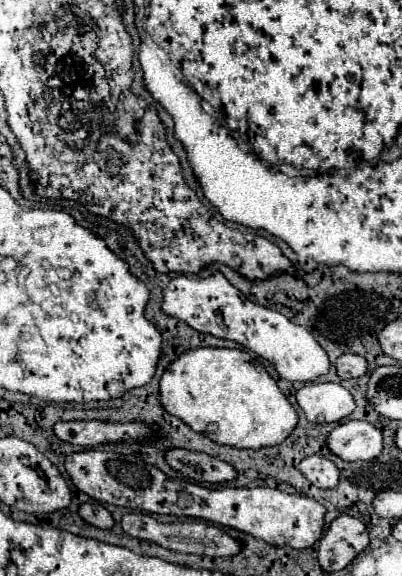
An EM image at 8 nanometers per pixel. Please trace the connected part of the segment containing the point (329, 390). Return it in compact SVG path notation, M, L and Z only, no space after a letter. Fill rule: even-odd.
M310 383L298 389L296 401L310 423L334 423L354 411L354 399L338 383Z

